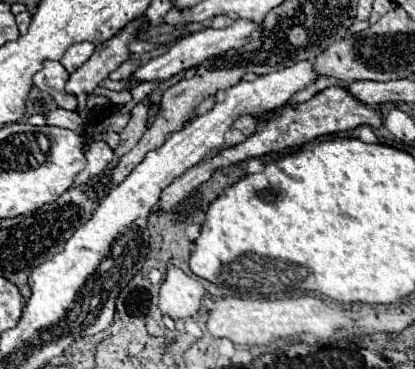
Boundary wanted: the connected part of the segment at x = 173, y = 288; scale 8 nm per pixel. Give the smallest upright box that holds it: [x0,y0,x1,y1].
[158,265,206,319]

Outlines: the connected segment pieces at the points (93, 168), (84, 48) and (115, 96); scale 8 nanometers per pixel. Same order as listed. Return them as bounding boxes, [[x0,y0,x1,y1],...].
[[74,141,112,185],[60,43,94,73],[92,87,132,105]]

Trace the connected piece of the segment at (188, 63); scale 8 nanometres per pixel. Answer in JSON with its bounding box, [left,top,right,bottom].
[132,19,258,83]

